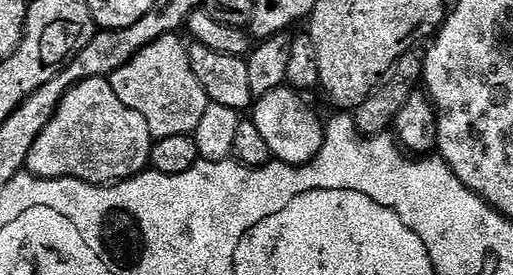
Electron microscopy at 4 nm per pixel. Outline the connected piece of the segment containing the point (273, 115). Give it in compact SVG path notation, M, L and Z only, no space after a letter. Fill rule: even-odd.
M287 86L270 90L270 94L259 97L251 109L250 118L262 133L262 138L270 146L273 157L282 164L308 164L322 150L324 145L325 121L316 117L316 112L304 101L305 97L295 88Z

